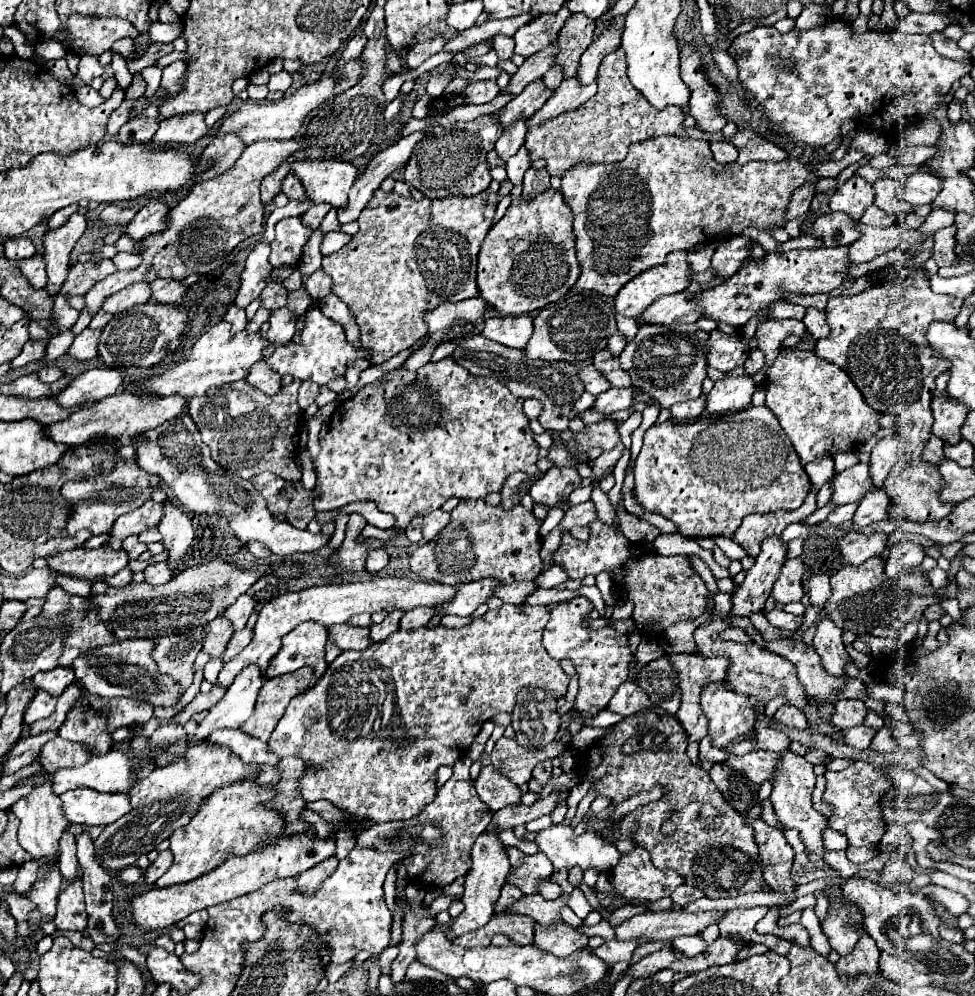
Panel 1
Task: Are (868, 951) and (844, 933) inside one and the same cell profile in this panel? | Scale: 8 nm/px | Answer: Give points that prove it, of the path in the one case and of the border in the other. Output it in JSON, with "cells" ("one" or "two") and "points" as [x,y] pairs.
{"cells":"two","points":[[840,955],[852,953],[852,950],[855,949],[856,942],[859,942],[861,940],[861,937],[863,937],[863,935],[866,934]]}

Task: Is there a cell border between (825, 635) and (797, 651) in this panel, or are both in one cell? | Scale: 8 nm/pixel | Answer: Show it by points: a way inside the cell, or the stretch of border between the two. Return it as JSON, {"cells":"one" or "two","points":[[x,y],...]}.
{"cells":"two","points":[[811,644],[821,658],[823,669],[829,675],[843,679],[848,679],[849,677]]}

